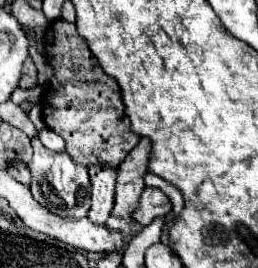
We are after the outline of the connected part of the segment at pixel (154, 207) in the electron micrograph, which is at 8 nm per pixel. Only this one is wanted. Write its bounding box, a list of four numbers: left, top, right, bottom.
[132,187,172,225]

